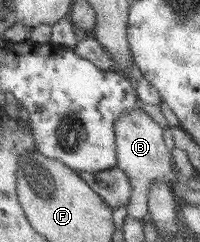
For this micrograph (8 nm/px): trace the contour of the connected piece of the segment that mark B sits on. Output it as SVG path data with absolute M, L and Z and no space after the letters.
M138 104L134 109L123 114L123 116L119 116L113 122L113 137L116 167L127 176L131 188L131 195L126 203L127 216L148 221L150 215L147 211L147 192L150 183L154 179L167 183L174 180L175 167L169 160L171 159L170 150L163 144L162 128L153 122Z

